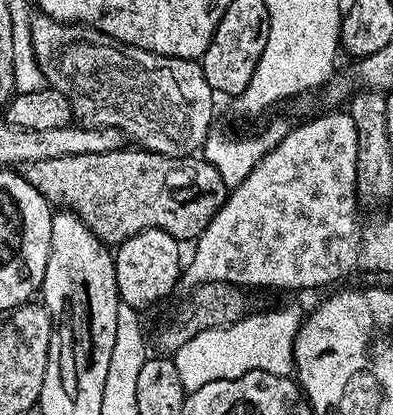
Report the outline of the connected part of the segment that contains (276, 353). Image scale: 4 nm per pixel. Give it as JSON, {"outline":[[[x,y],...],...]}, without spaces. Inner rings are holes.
{"outline":[[[294,306],[276,309],[273,313],[249,312],[241,321],[222,329],[202,331],[181,349],[175,350],[174,360],[182,375],[185,390],[191,391],[218,379],[238,379],[255,369],[287,377],[294,369],[296,337],[302,324],[302,313]]]}

